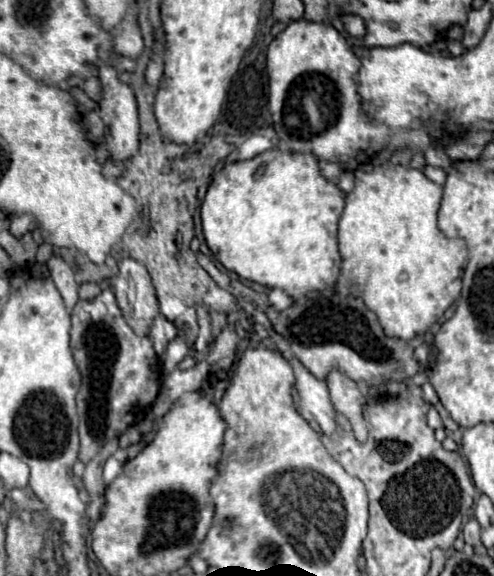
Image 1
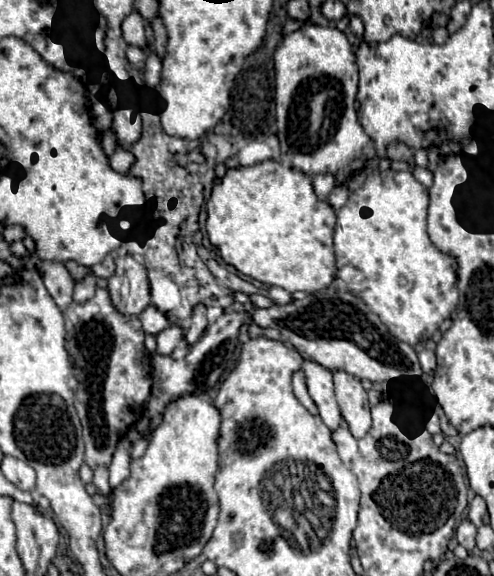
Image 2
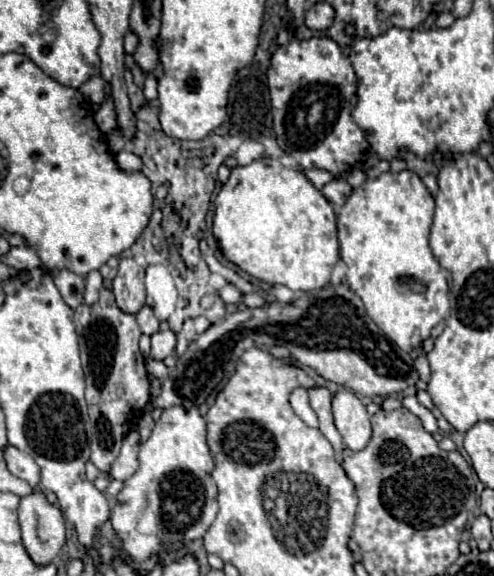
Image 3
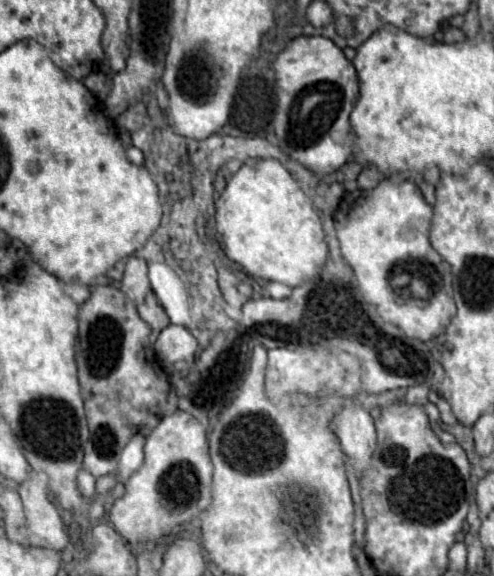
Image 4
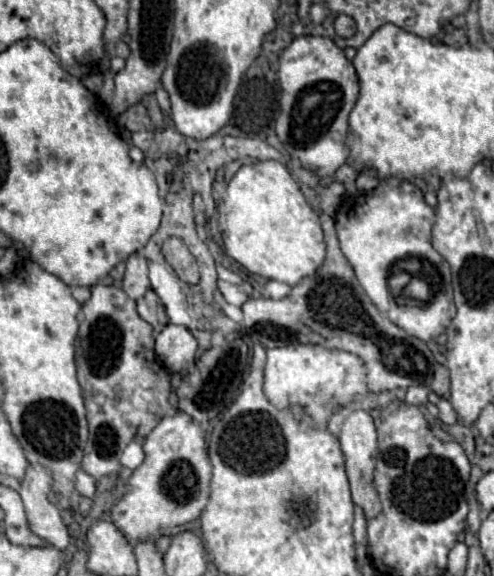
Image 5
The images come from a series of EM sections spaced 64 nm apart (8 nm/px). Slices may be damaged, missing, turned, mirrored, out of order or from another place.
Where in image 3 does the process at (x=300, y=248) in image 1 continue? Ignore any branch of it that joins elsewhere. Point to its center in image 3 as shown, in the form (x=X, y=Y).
(x=274, y=221)

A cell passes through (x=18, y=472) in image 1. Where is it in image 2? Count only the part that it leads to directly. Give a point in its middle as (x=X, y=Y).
(x=22, y=475)

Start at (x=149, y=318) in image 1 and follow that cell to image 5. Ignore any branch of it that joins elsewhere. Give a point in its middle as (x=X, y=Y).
(x=136, y=282)

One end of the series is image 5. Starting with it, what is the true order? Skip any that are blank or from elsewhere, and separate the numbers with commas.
5, 4, 3, 2, 1

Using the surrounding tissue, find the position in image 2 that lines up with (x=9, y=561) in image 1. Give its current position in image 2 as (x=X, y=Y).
(x=20, y=564)

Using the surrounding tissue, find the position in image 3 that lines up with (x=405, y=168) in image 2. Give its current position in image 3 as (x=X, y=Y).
(x=408, y=167)

